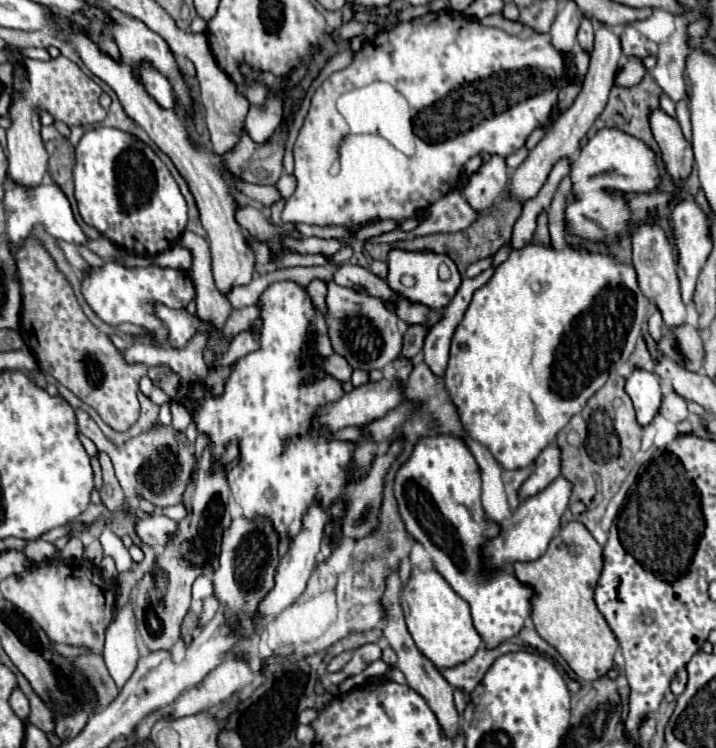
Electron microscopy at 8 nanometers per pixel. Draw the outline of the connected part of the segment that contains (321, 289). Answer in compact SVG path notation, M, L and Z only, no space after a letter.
M312 280L312 282L308 284L308 290L310 290L310 296L312 296L314 304L318 306L322 314L326 315L327 314L327 307L325 304L326 284L324 284L322 280Z

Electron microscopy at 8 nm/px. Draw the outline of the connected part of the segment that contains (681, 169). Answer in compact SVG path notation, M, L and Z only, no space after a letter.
M650 110L650 128L654 140L662 150L662 158L666 162L666 170L678 182L684 180L694 164L692 146L684 140L678 120L668 116L664 110Z

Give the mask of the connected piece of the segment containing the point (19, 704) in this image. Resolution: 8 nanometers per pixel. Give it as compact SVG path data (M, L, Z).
M14 688L14 692L12 692L12 696L10 696L10 706L12 706L12 710L22 718L22 720L26 720L28 718L28 700L26 700L26 696L22 694L22 690L20 688Z

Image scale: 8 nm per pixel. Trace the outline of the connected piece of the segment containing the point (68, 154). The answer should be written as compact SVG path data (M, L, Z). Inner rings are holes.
M60 136L58 140L52 140L46 144L46 150L50 154L50 178L52 182L58 182L62 186L62 192L66 194L68 200L72 198L72 166L74 166L74 146Z

